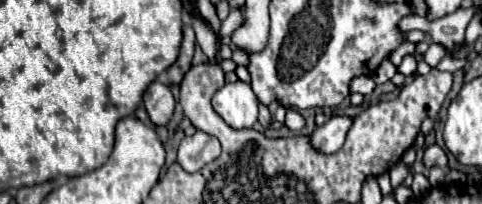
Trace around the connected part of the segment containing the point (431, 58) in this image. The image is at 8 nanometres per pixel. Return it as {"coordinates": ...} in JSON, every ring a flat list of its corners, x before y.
{"coordinates":[[431,43,431,45,429,45,429,51,425,53,425,63,427,63,429,67,435,67,435,65,443,59,443,55,445,55,445,49,439,47,439,45,435,45,435,43]]}

